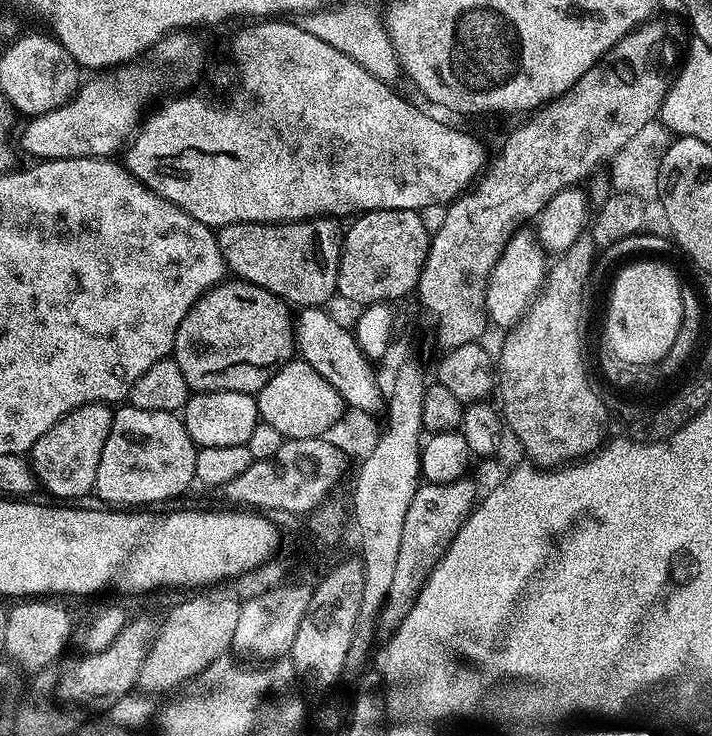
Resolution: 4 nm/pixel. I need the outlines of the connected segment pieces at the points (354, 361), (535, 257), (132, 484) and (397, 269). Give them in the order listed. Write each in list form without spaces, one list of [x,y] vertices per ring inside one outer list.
[[[320,306],[299,309],[300,317],[297,315],[294,320],[294,348],[299,359],[314,366],[314,370],[322,374],[324,381],[334,390],[338,390],[349,409],[379,413],[382,399],[373,365],[361,351],[355,335],[349,329],[347,332],[330,313],[324,311],[328,310]]]
[[[517,230],[512,233],[506,250],[498,258],[494,270],[488,279],[486,290],[486,306],[488,319],[503,330],[511,329],[524,319],[524,313],[531,308],[532,303],[540,295],[546,281],[546,273],[550,268],[550,260],[546,249],[540,243],[540,237],[535,231]]]
[[[129,404],[121,405],[113,411],[110,434],[107,435],[106,443],[102,448],[102,455],[99,458],[98,474],[95,475],[95,495],[98,494],[99,498],[102,500],[100,501],[101,503],[114,508],[140,508],[144,506],[142,504],[154,504],[156,502],[162,502],[164,500],[174,498],[186,491],[189,485],[193,485],[196,477],[196,471],[194,470],[194,467],[197,454],[198,449],[196,444],[193,442],[190,436],[186,434],[184,421],[177,413],[140,410],[138,407],[134,407]]]
[[[374,210],[373,212],[363,213],[351,221],[349,228],[345,227],[342,232],[340,241],[340,261],[338,262],[338,282],[336,283],[336,291],[339,299],[349,300],[352,304],[360,304],[359,306],[367,306],[370,304],[382,304],[385,302],[397,302],[404,295],[415,293],[416,283],[420,280],[422,274],[422,266],[428,257],[428,241],[430,239],[430,228],[424,225],[421,213],[417,210]]]

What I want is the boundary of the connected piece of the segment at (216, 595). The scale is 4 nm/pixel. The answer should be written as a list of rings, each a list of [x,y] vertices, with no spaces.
[[[204,590],[199,594],[192,594],[189,600],[184,600],[164,622],[164,626],[159,627],[157,636],[152,643],[147,654],[147,660],[142,664],[140,671],[139,687],[148,694],[158,694],[187,683],[193,676],[201,672],[210,662],[214,662],[220,656],[229,655],[232,643],[234,642],[234,630],[238,626],[238,616],[240,614],[241,601],[235,600],[232,596],[223,596],[216,590]]]

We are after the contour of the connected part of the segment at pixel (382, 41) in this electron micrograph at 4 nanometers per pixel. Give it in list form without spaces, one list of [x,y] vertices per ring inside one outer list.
[[[340,8],[334,12],[323,12],[315,13],[309,19],[311,21],[307,21],[308,31],[322,38],[322,42],[330,42],[334,50],[342,50],[346,58],[354,58],[354,62],[358,62],[362,70],[374,74],[374,78],[378,78],[383,84],[392,86],[396,84],[396,79],[401,79],[400,59],[388,33],[385,17],[381,13],[379,16],[372,8]]]

